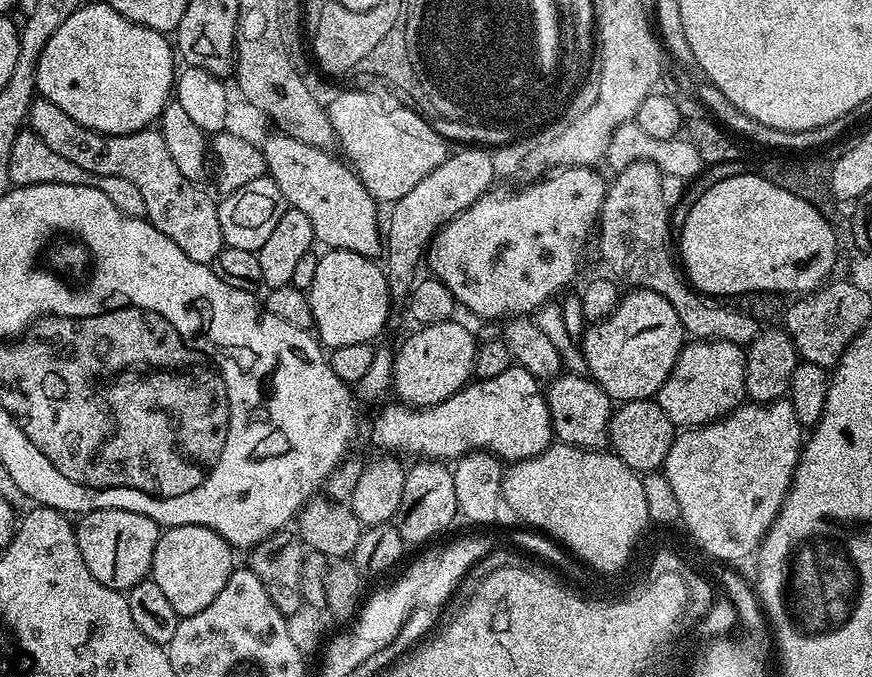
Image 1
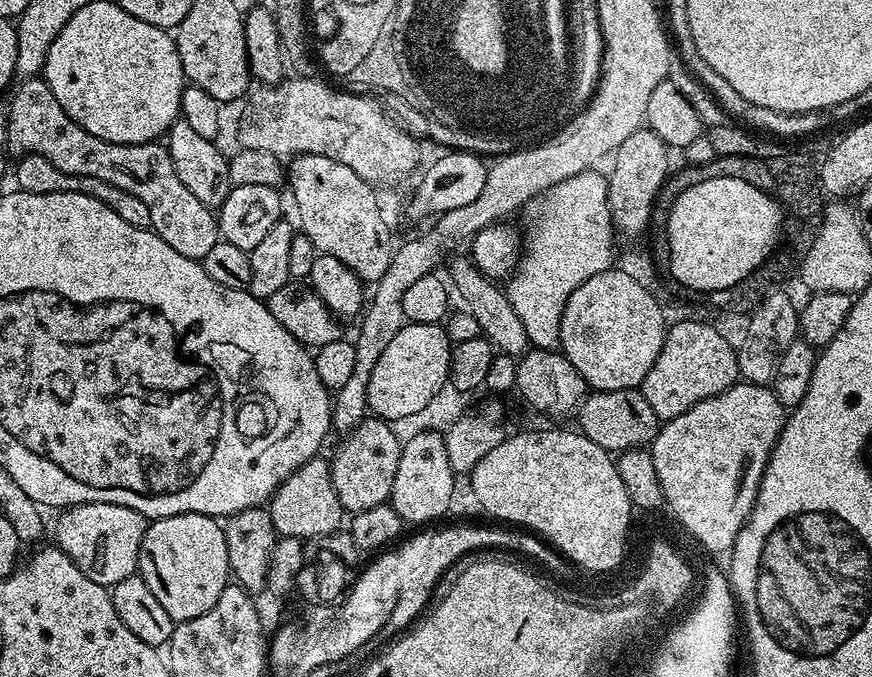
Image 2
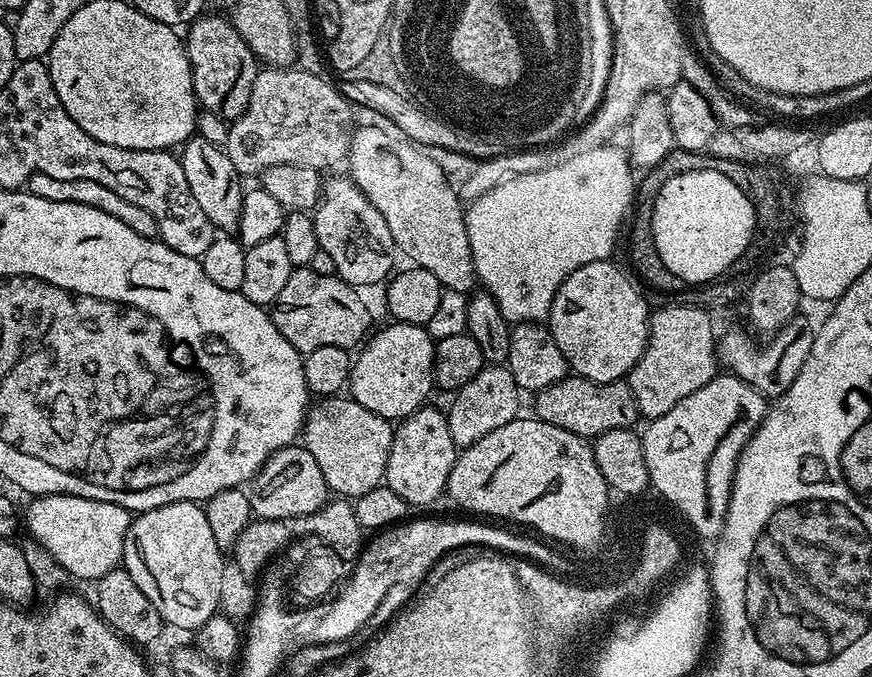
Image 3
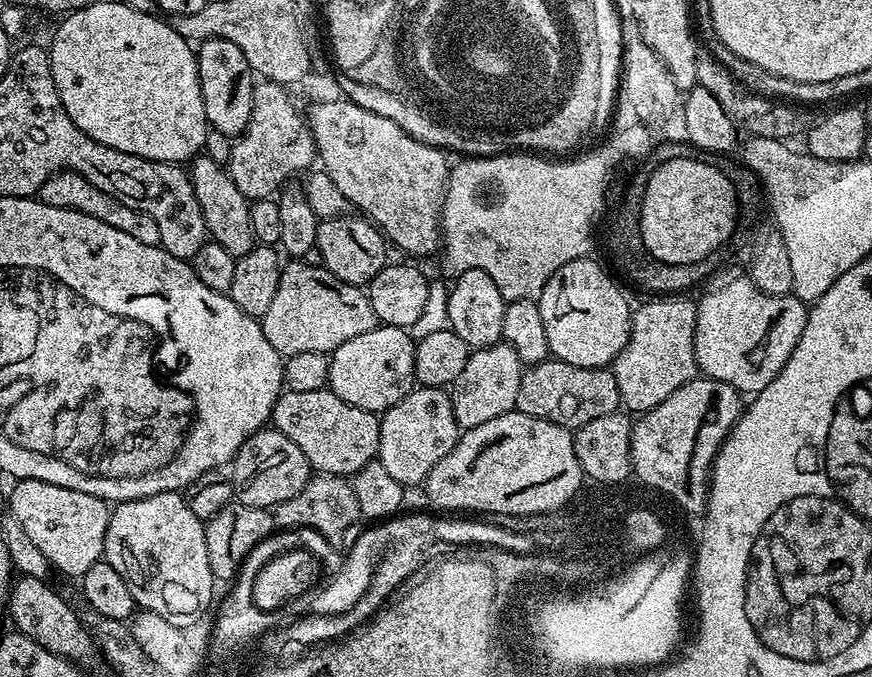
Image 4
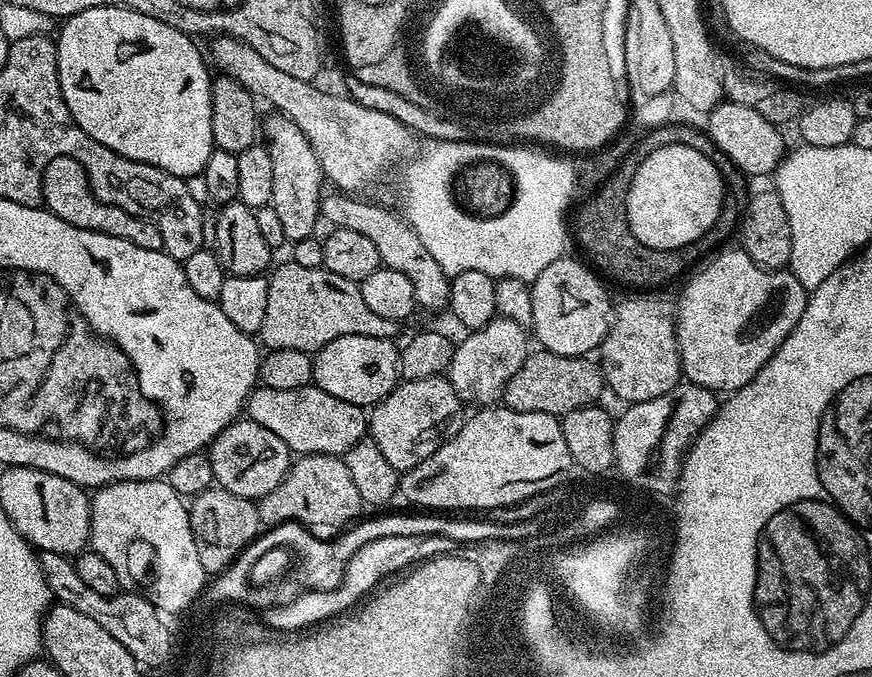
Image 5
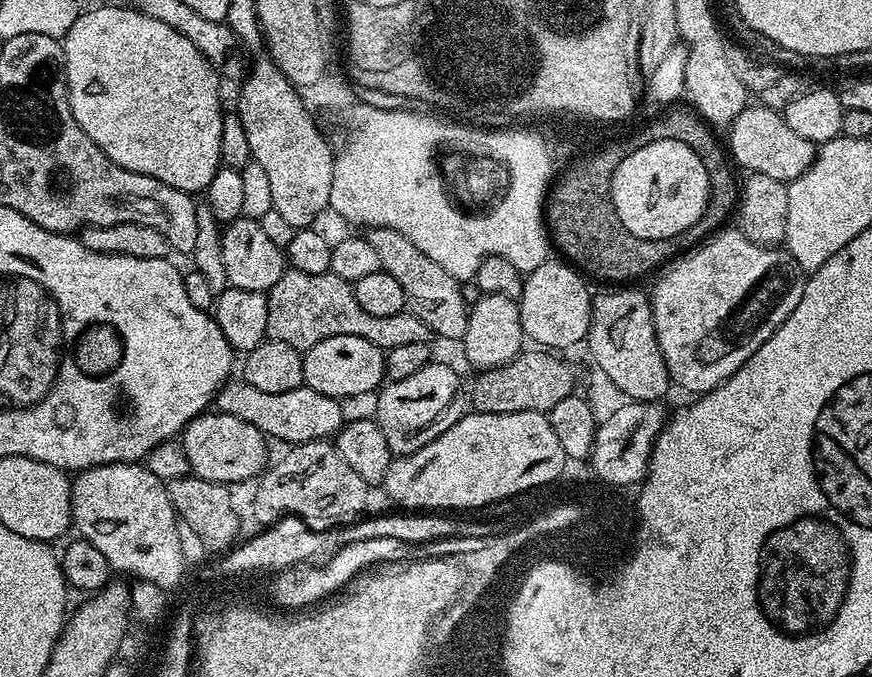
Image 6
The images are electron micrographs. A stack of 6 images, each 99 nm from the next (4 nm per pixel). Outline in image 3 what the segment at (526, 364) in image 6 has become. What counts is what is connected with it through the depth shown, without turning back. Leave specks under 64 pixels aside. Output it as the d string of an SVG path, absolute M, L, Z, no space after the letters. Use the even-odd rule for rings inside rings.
M569 374L564 379L546 386L535 393L535 419L550 422L550 426L558 426L562 430L570 430L585 438L595 438L606 434L606 430L632 428L638 420L634 394L624 380L615 380L599 384L586 378Z

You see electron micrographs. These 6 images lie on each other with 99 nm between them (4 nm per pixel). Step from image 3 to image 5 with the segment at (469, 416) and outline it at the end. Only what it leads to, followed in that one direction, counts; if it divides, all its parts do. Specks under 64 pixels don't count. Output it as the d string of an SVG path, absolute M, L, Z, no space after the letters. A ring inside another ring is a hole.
M496 316L482 328L473 330L466 334L466 338L455 345L451 358L451 366L447 371L447 376L454 386L455 393L461 401L470 406L490 406L497 403L505 388L506 382L518 372L518 369L525 362L530 351L530 338L527 329L520 323L512 319Z

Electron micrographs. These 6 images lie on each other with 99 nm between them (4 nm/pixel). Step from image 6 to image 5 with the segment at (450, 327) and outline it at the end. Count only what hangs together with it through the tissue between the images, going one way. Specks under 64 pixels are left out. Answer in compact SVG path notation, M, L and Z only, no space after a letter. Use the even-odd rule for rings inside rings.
M339 190L321 195L320 215L325 225L328 223L332 228L358 230L358 234L370 238L370 242L374 242L378 249L381 265L390 270L398 270L398 274L406 274L406 278L410 278L414 285L416 303L421 309L436 312L439 308L444 310L449 307L450 278L444 273L442 266L434 262L430 250L426 250L422 238L418 238L418 234L408 225L403 215L396 213L395 216L390 209L383 208L380 204L371 204L368 198L357 198Z

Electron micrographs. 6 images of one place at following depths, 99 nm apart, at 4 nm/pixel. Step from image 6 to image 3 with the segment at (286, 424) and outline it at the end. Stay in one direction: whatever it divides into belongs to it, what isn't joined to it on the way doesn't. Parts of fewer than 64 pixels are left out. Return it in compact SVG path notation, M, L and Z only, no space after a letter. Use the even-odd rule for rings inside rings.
M344 394L325 396L317 399L305 415L302 446L314 454L314 462L322 466L322 478L337 497L355 498L384 484L393 431L393 421L366 410L357 400Z

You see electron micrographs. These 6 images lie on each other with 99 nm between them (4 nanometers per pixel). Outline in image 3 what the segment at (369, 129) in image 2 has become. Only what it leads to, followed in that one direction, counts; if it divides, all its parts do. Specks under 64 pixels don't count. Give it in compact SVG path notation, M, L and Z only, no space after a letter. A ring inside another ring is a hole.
M264 66L257 71L254 90L250 90L250 102L244 113L229 123L228 137L222 145L239 176L256 178L270 166L282 164L325 170L347 157L354 108L335 83L327 84L326 81L324 76L306 74L299 66Z

